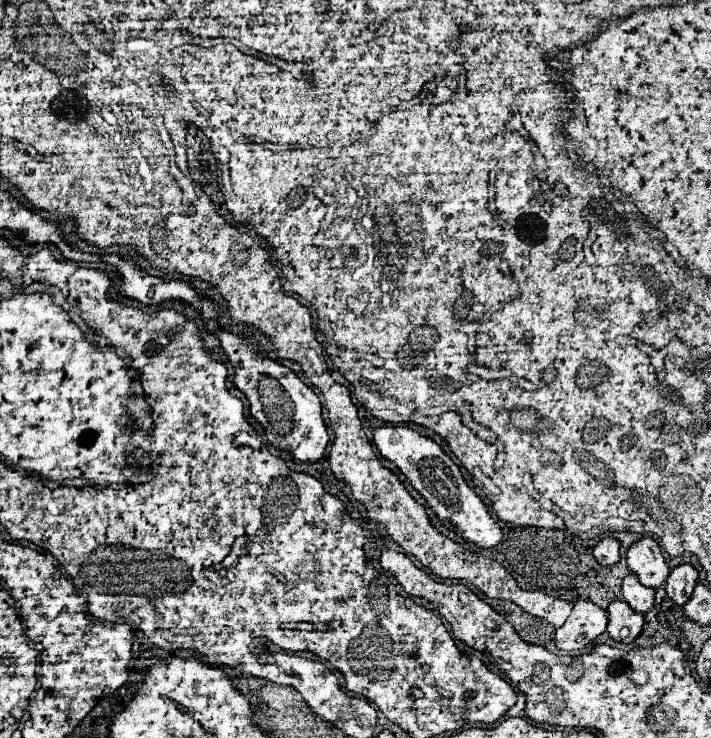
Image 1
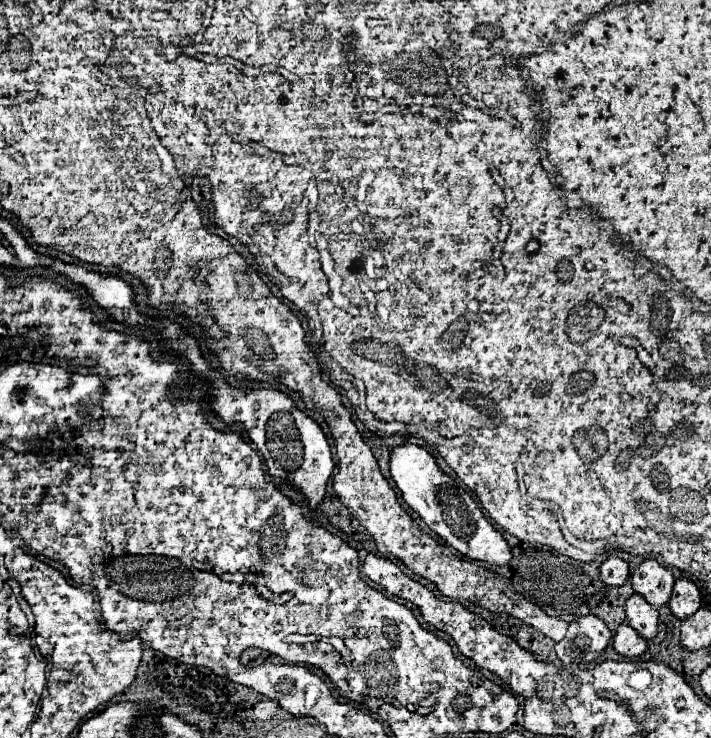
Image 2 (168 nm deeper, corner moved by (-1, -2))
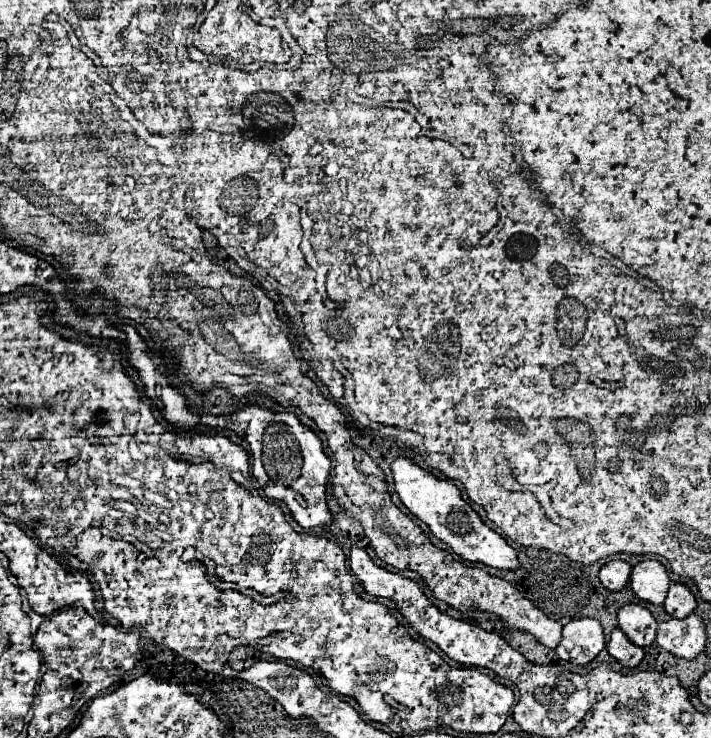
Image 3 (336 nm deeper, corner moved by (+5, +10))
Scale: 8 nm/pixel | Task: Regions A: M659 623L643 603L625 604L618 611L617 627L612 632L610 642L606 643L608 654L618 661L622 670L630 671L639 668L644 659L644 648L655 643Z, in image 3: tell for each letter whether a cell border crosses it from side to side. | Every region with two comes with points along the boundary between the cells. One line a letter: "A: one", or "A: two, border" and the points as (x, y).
A: two, border (616, 627), (632, 643), (642, 649)

